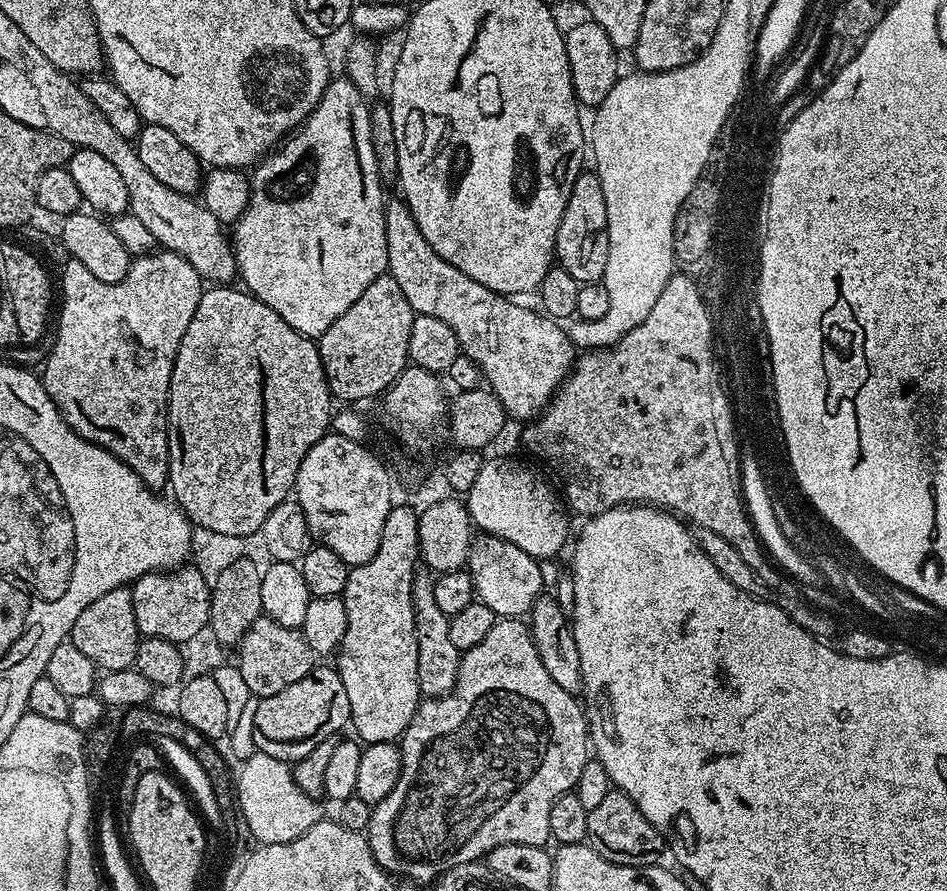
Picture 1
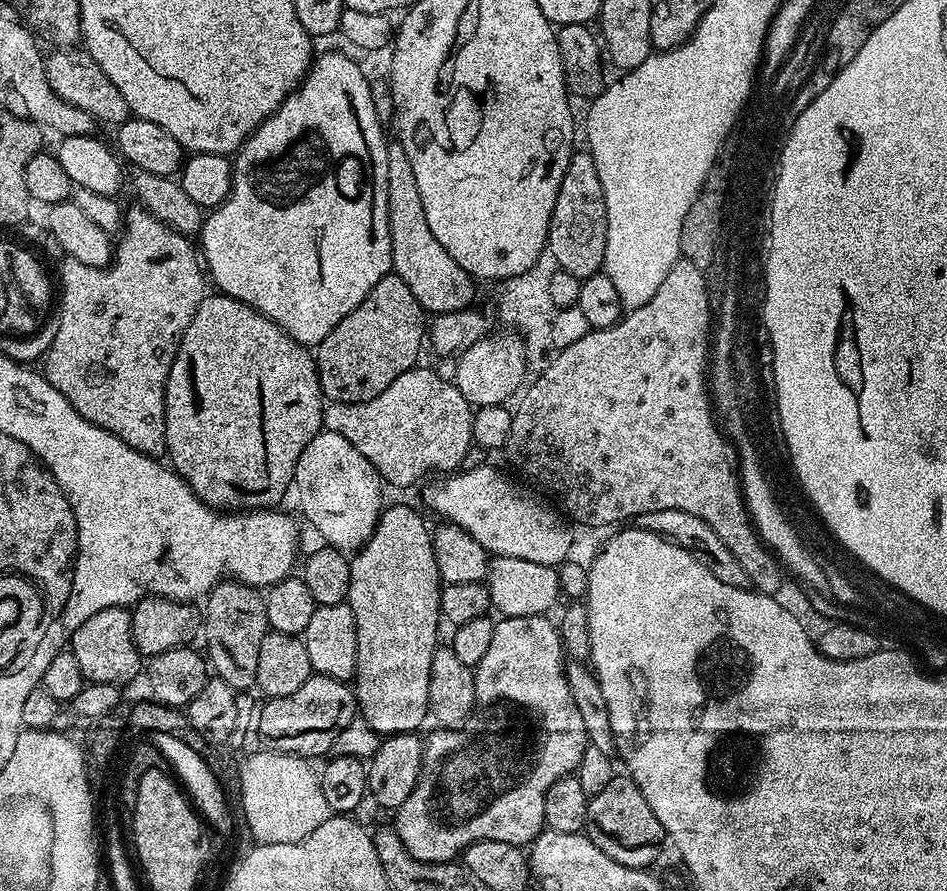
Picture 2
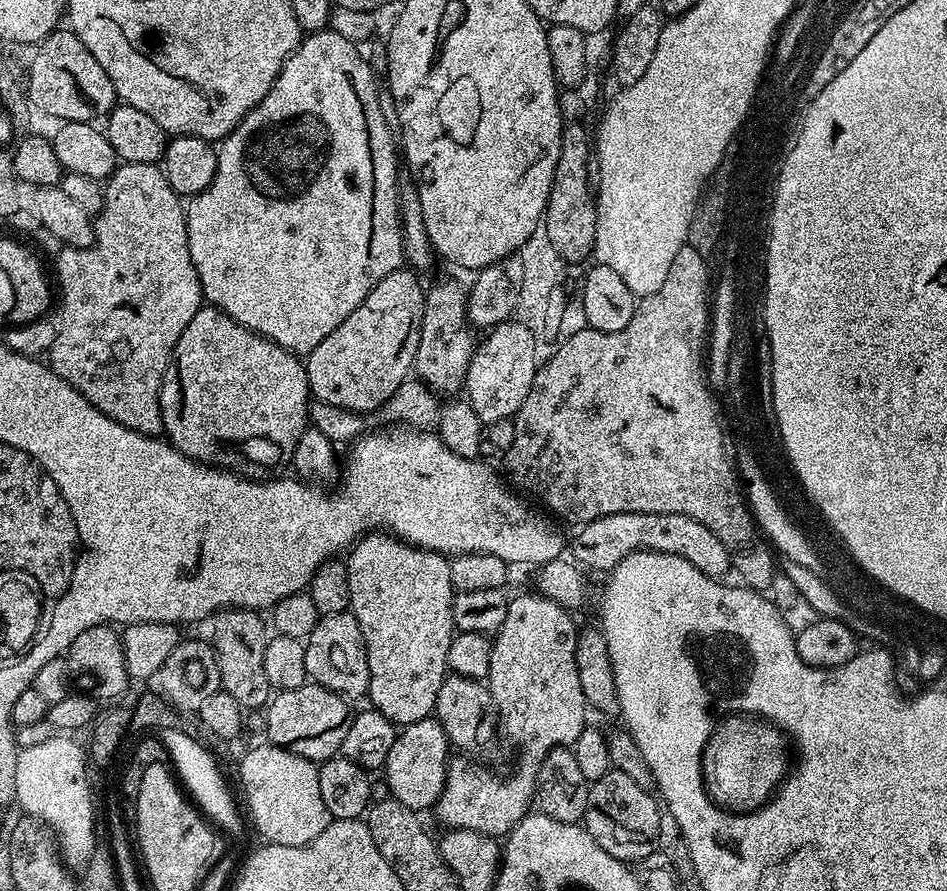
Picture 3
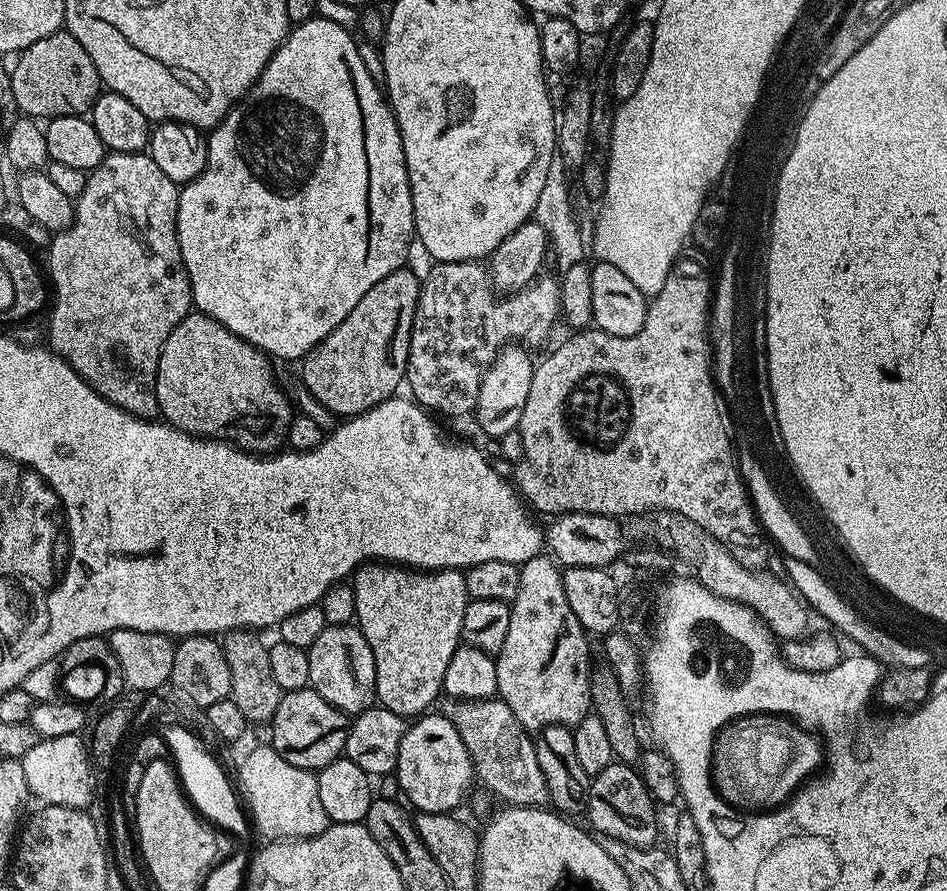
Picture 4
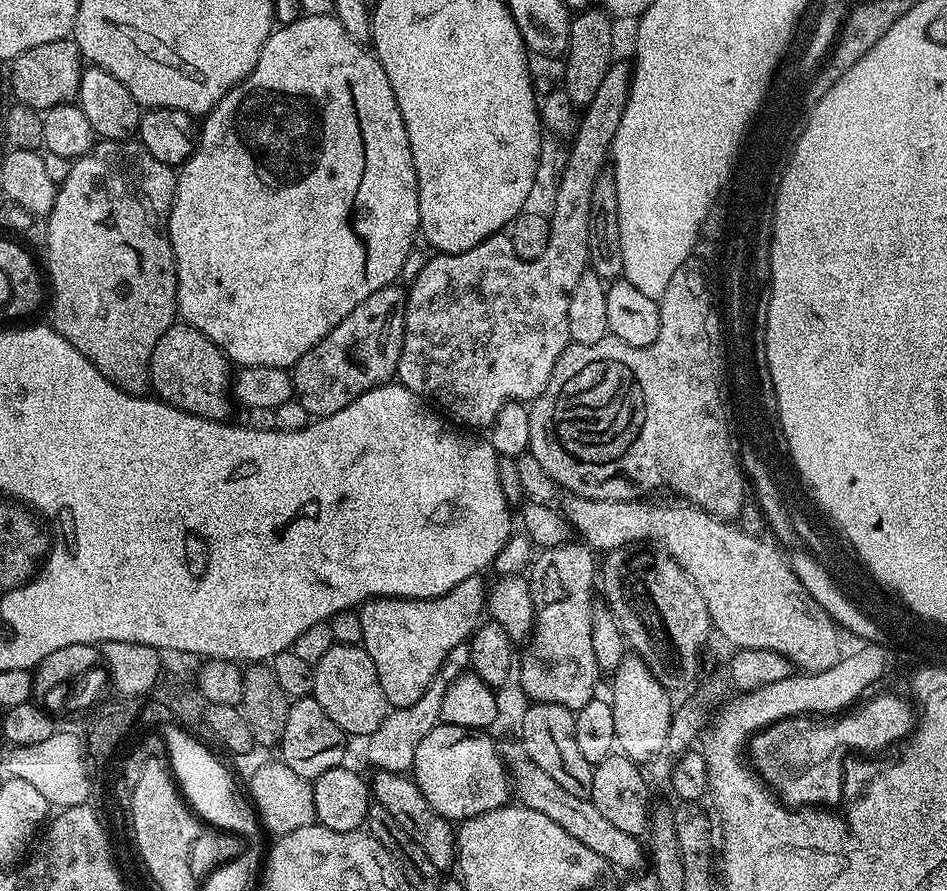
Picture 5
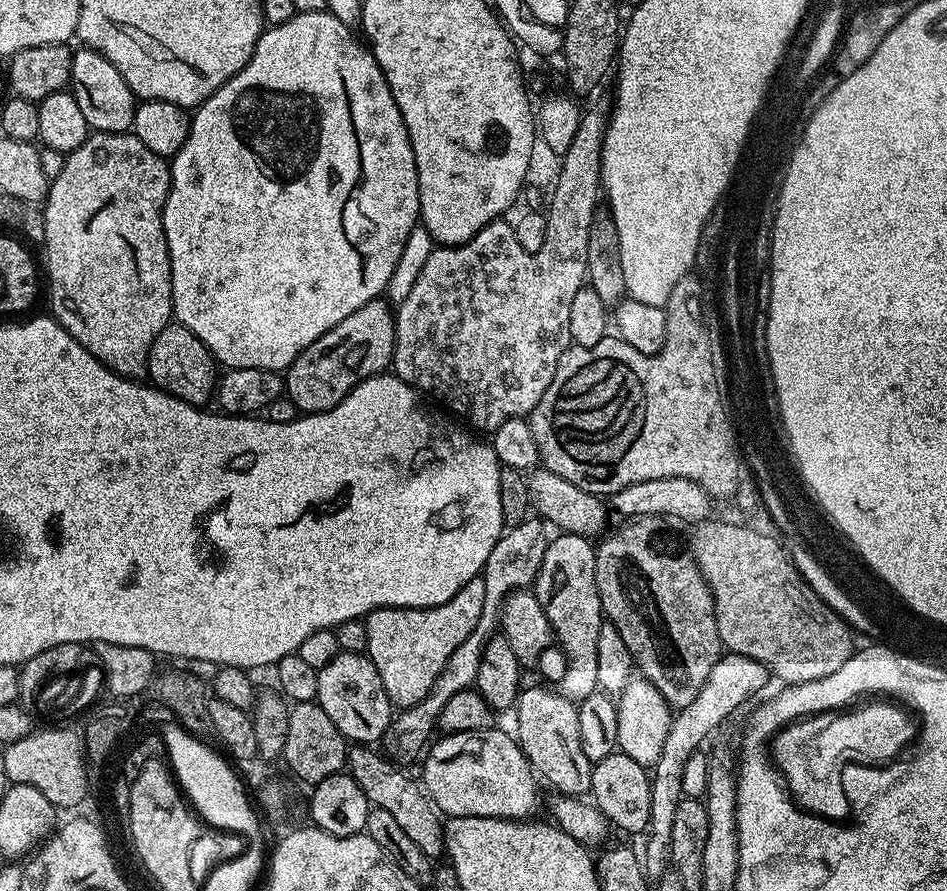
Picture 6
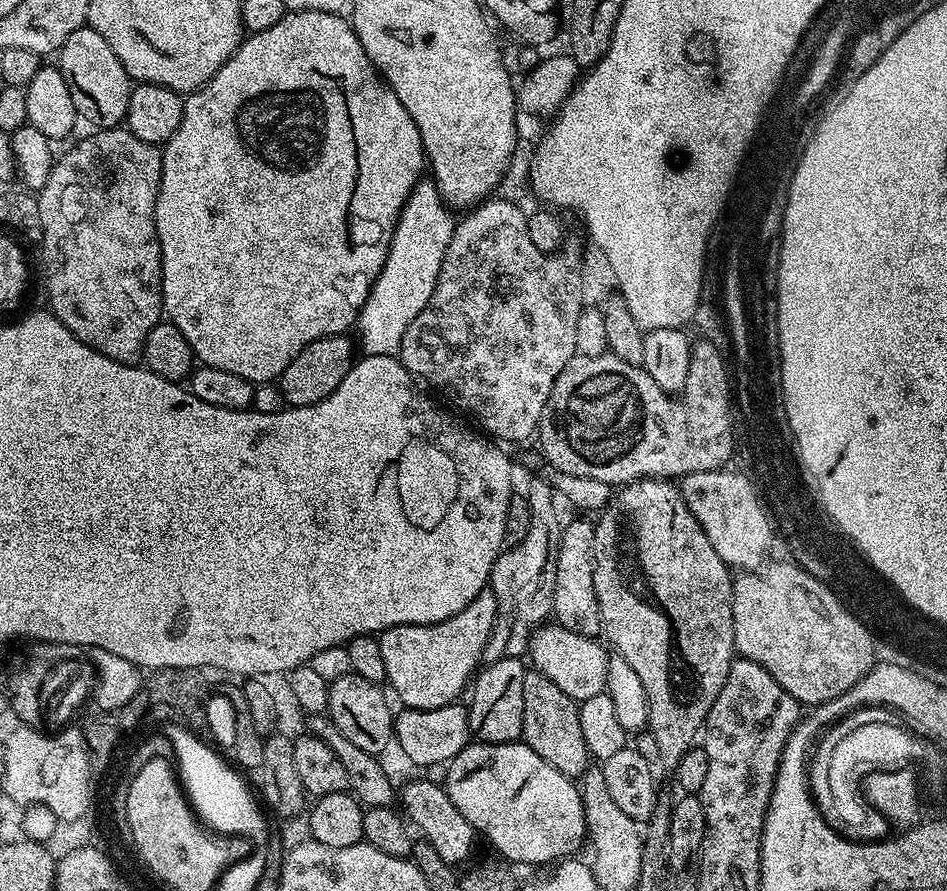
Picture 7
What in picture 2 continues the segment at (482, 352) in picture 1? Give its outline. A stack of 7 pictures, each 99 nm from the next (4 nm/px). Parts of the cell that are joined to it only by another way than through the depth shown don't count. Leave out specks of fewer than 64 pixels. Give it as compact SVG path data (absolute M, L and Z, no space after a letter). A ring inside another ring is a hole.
M399 139L388 140L388 161L386 162L386 206L390 222L390 254L392 272L406 286L410 286L414 298L424 307L425 313L457 312L469 307L476 296L477 285L450 254L446 254L442 242L434 238L430 226L426 226L426 210L422 210L422 197L418 194L418 182L410 167L410 158L402 150Z

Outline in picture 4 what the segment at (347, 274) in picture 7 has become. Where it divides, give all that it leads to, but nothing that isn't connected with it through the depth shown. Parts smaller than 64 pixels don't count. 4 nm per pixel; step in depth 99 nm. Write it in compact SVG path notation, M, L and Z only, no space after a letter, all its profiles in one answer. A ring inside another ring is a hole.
M313 18L295 25L278 46L252 89L237 100L224 119L211 129L207 137L208 157L202 174L180 188L176 233L184 269L192 287L195 311L218 321L226 330L269 357L277 356L280 360L299 361L307 356L310 349L318 346L318 342L322 342L322 338L326 338L326 334L330 334L330 330L334 330L338 322L342 322L342 318L346 318L346 314L350 314L350 310L362 302L362 294L366 294L370 286L378 286L386 274L405 267L407 260L404 259L412 244L414 248L414 202L400 128L381 85L370 78L365 63L359 57L359 46L355 39L352 40L352 34L338 22L323 18Z

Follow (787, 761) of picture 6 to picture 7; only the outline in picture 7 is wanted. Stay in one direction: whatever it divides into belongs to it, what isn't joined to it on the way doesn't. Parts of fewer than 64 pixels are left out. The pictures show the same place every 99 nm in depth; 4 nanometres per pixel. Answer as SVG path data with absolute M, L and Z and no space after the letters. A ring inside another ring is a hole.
M860 706L849 711L846 716L837 720L815 741L814 746L822 746L824 752L824 768L816 770L826 778L814 778L814 766L807 765L807 782L811 789L811 797L820 811L820 816L838 833L846 830L854 834L854 841L873 843L883 839L882 820L878 813L865 811L861 807L860 799L856 800L856 778L865 769L873 768L874 764L893 764L912 756L915 751L917 737L903 728L903 723L895 724L892 721L893 713L883 706ZM870 828L872 832L858 832Z

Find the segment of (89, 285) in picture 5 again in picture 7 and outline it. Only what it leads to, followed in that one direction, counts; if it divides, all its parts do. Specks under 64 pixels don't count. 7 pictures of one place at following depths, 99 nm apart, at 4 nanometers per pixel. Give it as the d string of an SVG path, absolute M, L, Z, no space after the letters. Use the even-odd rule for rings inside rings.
M127 127L102 128L93 131L93 136L80 140L69 152L59 153L58 159L50 170L50 178L46 178L46 186L38 189L38 212L41 215L41 229L44 231L42 248L44 248L44 272L48 275L48 300L52 303L51 315L57 316L79 340L86 346L98 350L98 354L106 354L119 364L136 364L144 355L144 343L154 330L154 326L161 323L164 311L164 295L162 294L162 250L160 239L156 233L156 203L160 193L160 171L164 161L161 149L155 144L142 142Z

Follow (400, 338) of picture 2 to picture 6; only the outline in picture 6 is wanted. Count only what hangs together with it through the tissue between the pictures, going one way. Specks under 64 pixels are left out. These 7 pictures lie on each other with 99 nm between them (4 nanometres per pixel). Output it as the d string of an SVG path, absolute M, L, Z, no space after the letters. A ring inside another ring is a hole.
M377 298L366 302L366 306L342 318L338 326L306 346L306 350L302 350L283 373L283 391L301 413L325 412L338 406L354 386L366 378L381 375L391 365L396 325L393 311L388 310L383 300Z

